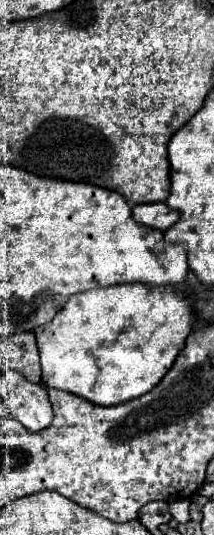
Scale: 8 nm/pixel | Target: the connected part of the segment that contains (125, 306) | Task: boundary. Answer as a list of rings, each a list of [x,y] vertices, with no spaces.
[[[133,284],[133,286],[121,286],[121,288],[93,288],[89,292],[79,292],[77,296],[71,296],[71,300],[61,308],[61,312],[55,314],[55,318],[47,324],[41,324],[35,330],[37,336],[37,344],[39,344],[39,356],[41,356],[41,384],[45,388],[57,388],[57,390],[65,390],[71,392],[75,396],[81,396],[85,400],[89,400],[91,404],[97,406],[115,406],[133,398],[139,398],[141,394],[153,390],[153,386],[159,384],[159,380],[167,374],[167,370],[171,368],[173,360],[177,358],[177,352],[181,352],[181,348],[185,346],[185,338],[189,336],[189,332],[193,330],[193,304],[191,304],[191,294],[185,292],[173,292],[173,288],[165,288],[165,292],[153,292],[153,288],[141,288],[141,284]]]

